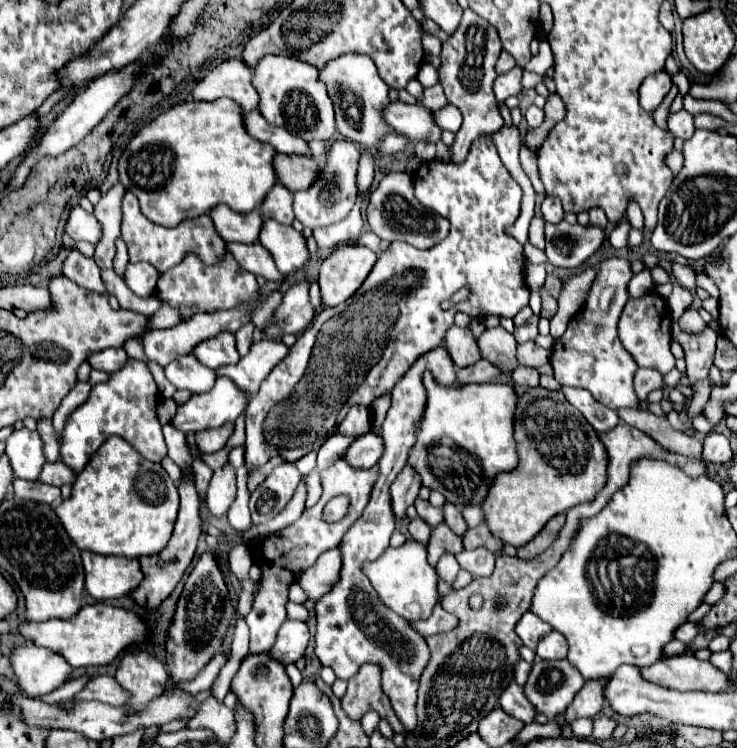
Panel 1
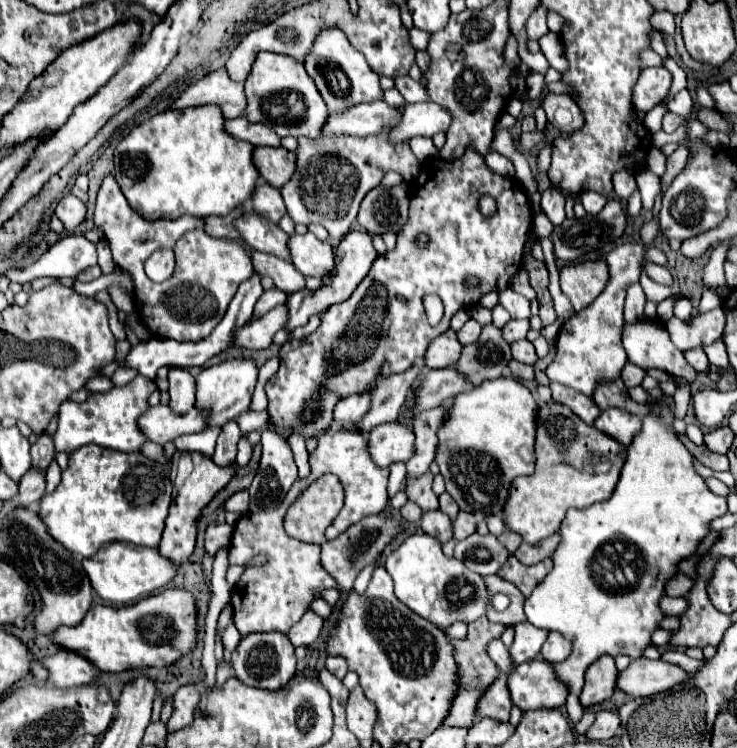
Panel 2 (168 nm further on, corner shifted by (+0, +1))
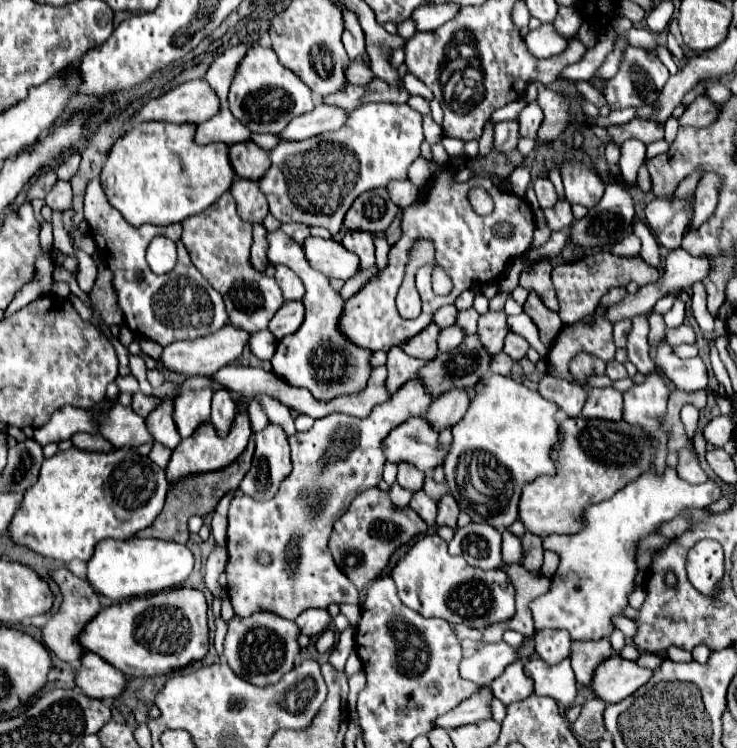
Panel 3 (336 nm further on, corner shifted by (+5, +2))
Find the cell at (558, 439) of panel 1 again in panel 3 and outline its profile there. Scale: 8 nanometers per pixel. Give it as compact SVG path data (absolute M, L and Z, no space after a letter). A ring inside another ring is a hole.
M564 419L560 423L558 431L560 441L554 443L552 461L556 463L554 475L542 475L534 481L526 483L522 489L522 497L518 503L518 515L524 523L526 531L546 537L552 533L574 533L578 531L578 517L582 515L582 509L592 503L600 503L610 499L616 491L620 491L624 485L634 481L638 475L642 475L648 467L652 467L652 439L646 439L646 435L640 429L634 429L626 425L624 421L612 423L604 419Z

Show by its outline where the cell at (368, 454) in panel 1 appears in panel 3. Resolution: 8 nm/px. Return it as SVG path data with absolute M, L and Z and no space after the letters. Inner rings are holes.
M412 417L388 433L384 439L384 455L390 463L406 461L428 473L436 465L442 465L446 451L438 449L438 433L430 431L428 421L424 417Z

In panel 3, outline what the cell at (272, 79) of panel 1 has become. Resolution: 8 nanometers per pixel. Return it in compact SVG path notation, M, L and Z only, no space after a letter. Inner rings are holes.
M252 45L238 65L238 73L228 93L228 105L234 117L254 133L280 133L294 117L314 109L312 91L306 83L278 61L274 49L264 45Z

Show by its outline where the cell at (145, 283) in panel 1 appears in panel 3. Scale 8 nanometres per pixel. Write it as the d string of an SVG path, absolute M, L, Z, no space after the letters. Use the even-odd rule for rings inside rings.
M154 237L154 241L148 245L146 261L156 275L164 275L174 269L174 245L176 243L166 237Z

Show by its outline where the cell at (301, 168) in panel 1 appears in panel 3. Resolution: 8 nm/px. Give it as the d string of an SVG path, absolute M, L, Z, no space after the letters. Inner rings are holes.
M242 141L230 147L230 163L234 163L238 177L258 181L270 169L270 153L254 141Z

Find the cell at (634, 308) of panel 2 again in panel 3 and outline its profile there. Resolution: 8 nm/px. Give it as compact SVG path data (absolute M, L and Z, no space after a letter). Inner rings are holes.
M628 319L616 321L616 325L614 325L614 343L616 343L616 347L626 347L626 337L628 337L630 329L632 329L632 321L628 321Z

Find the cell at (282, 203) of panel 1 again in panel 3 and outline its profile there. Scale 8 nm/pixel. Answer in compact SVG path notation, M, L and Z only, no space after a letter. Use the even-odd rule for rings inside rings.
M236 179L234 189L230 189L238 203L238 213L244 221L250 223L262 223L264 217L268 215L268 201L264 193L260 191L256 181L250 179Z

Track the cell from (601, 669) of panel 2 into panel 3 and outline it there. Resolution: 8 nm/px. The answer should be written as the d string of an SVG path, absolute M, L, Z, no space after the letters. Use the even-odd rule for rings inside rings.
M576 641L572 643L572 669L576 675L576 681L580 685L590 687L592 679L594 679L594 671L596 667L606 661L608 657L612 657L612 649L610 649L610 641Z

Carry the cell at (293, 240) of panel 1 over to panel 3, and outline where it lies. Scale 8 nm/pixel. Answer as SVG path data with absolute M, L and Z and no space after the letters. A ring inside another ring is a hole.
M308 237L304 241L304 253L308 263L326 277L338 277L346 281L358 271L358 257L346 251L340 241Z

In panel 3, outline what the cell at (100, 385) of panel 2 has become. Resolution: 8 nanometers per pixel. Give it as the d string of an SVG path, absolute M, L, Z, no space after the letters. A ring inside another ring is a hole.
M118 375L114 383L118 385L118 389L120 389L122 393L136 393L136 391L138 391L138 381L136 381L132 375L126 375L126 377Z

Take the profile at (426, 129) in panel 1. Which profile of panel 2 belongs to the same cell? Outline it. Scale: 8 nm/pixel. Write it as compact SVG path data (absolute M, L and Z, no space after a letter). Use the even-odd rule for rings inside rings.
M383 100L351 106L351 110L331 112L323 136L347 134L347 136L371 136L379 134L385 126L397 126L401 122L401 110L391 108Z

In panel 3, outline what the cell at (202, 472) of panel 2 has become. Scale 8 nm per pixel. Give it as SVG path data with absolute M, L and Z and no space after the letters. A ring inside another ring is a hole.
M236 413L236 421L234 421L234 429L230 429L226 439L220 439L214 433L214 427L210 423L204 423L198 427L198 431L194 431L188 439L182 439L180 445L172 451L172 459L166 467L166 479L168 483L180 481L184 477L190 475L200 475L200 473L212 473L216 469L224 469L226 465L230 465L232 461L236 461L236 457L246 449L248 439L250 439L252 431L250 431L250 421L246 413Z

